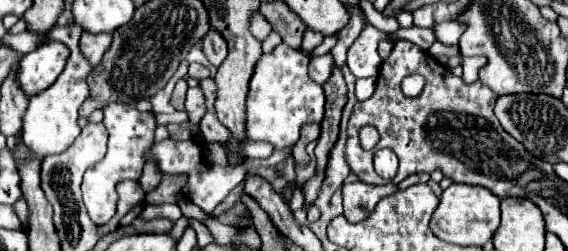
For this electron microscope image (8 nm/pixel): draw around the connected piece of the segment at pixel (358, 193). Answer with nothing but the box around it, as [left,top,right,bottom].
[343,182,397,222]

